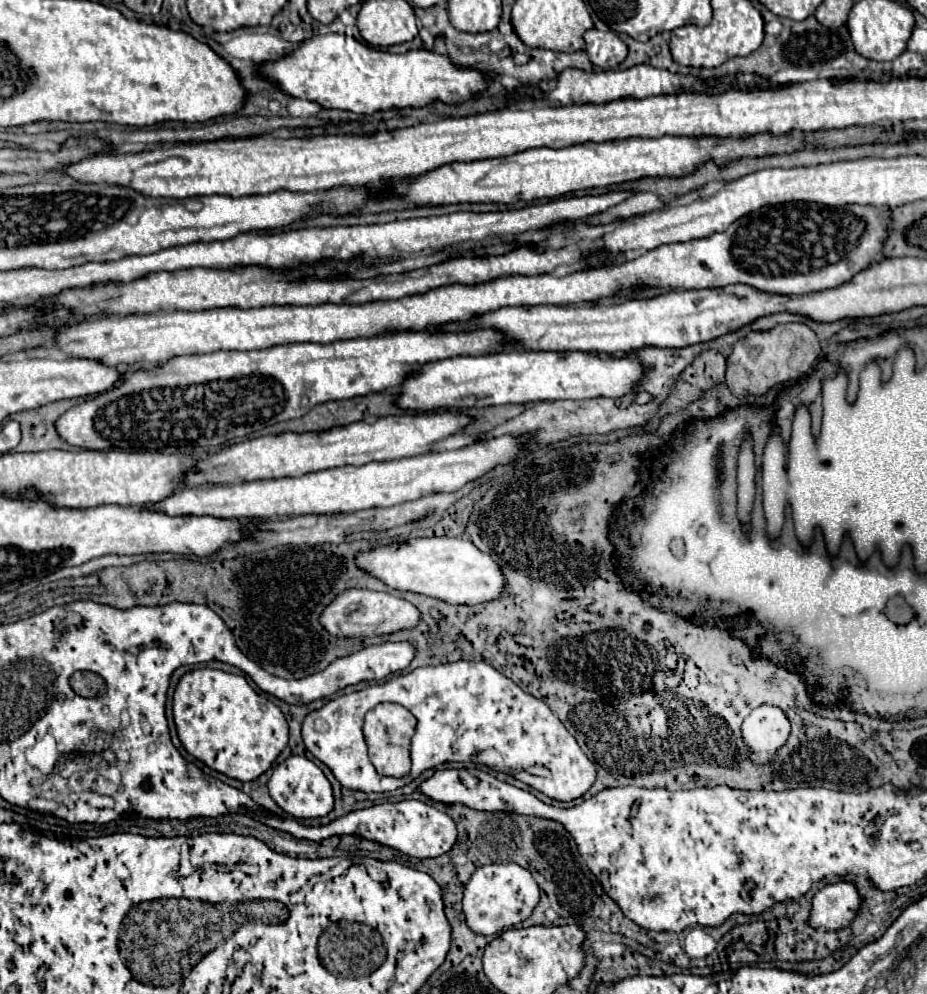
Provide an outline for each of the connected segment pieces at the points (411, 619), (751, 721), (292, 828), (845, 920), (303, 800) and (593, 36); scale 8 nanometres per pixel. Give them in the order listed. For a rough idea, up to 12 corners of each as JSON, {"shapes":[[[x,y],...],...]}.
{"shapes":[[[345,589],[319,615],[333,637],[375,637],[419,623],[405,599]],[[761,705],[741,725],[755,767],[787,743],[789,719]],[[421,801],[375,805],[321,827],[273,815],[293,837],[357,835],[412,857],[457,841],[453,819]],[[853,883],[815,893],[807,921],[837,931],[857,917],[863,897]],[[307,757],[273,769],[269,793],[297,819],[333,811],[333,789]],[[589,29],[583,39],[591,63],[617,69],[627,45],[611,29]]]}

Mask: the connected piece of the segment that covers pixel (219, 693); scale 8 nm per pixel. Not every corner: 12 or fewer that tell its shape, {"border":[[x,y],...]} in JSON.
{"border":[[187,671],[173,719],[189,755],[237,781],[289,741],[243,675]]}

